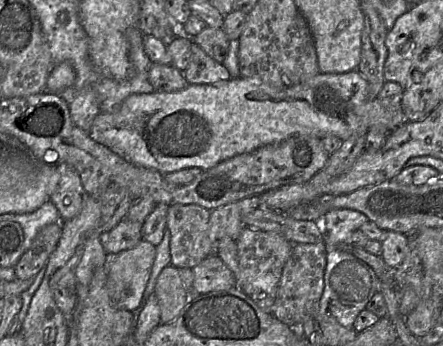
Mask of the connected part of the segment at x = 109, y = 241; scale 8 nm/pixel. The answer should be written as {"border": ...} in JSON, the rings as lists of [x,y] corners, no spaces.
{"border":[[[122,219],[114,228],[101,235],[101,243],[108,255],[115,255],[121,251],[131,249],[142,239],[143,224]]]}

